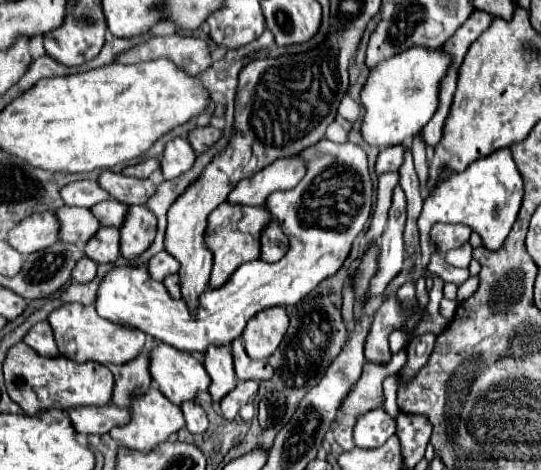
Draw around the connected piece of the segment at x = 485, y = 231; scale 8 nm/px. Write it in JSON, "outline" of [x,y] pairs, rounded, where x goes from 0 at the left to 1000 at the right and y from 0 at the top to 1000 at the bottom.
{"outline":[[[922,317],[900,334],[874,343],[856,368],[826,377],[804,406],[786,423],[778,462],[774,462],[774,509],[778,509],[776,562],[786,577],[793,564],[793,491],[804,474],[852,474],[867,479],[871,491],[885,496],[893,526],[904,534],[919,534],[945,483],[948,483],[961,440],[967,411],[967,381],[952,355],[941,317]]]}

